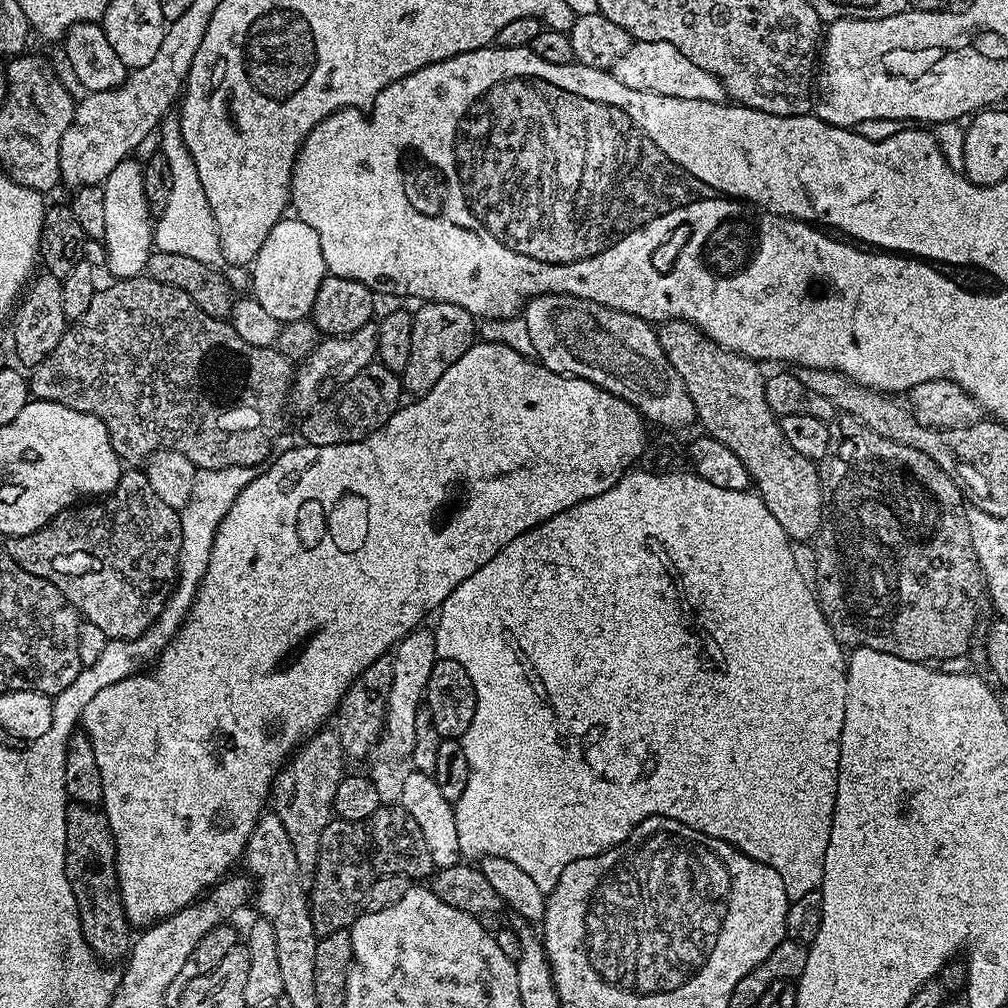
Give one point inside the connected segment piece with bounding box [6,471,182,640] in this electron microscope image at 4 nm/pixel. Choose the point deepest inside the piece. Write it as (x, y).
(118, 558)

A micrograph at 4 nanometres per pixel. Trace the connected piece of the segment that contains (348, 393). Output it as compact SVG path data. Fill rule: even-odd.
M367 364L350 382L336 389L326 397L317 408L303 417L300 424L299 439L314 446L334 446L365 440L371 432L376 432L401 407L400 392L402 380L397 373L391 372L385 364Z

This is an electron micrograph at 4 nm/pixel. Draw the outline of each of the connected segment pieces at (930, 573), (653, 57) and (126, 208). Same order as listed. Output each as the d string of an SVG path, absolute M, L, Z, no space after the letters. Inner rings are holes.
M843 414L837 415L829 423L830 446L822 461L822 487L824 490L824 520L815 537L816 544L816 580L814 591L820 602L820 609L830 626L830 630L849 649L869 648L882 650L886 654L894 654L898 658L906 658L921 662L929 657L937 657L945 662L956 660L968 652L968 643L972 640L972 631L976 628L976 607L980 604L980 596L985 595L984 574L980 571L980 563L974 554L974 542L970 538L968 525L968 508L960 488L948 477L939 466L926 458L922 450L914 446L902 446L898 442L890 442L890 438L882 438L882 434L874 434L866 426L862 426L854 418Z
M637 40L632 43L630 50L626 50L618 62L611 66L611 74L630 90L642 90L662 94L670 98L690 98L698 102L714 102L723 104L726 93L722 82L714 78L714 74L706 74L702 66L690 62L678 46L670 46L670 42L642 42Z
M129 158L114 166L102 187L106 210L106 230L102 241L106 253L106 268L113 272L113 277L121 280L139 276L147 269L148 259L154 251L154 220L153 217L148 217L149 193L144 186L141 161Z

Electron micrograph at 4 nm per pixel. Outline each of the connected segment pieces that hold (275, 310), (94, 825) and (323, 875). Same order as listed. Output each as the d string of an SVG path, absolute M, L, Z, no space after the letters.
M282 218L266 234L262 250L250 265L250 292L271 316L281 322L305 319L318 298L318 286L322 286L326 269L322 258L320 235L299 218Z
M69 803L66 814L66 878L70 882L70 890L74 890L84 937L88 939L88 945L92 947L93 952L104 962L116 962L112 960L118 959L119 956L120 959L127 957L130 951L130 925L116 877L116 843L103 811L95 807Z
M381 806L376 813L368 818L362 818L361 821L332 819L326 826L326 830L322 830L316 871L311 877L312 884L310 880L312 921L317 937L351 929L362 911L366 890L370 890L370 886L374 886L374 882L378 882L378 878L398 874L408 877L409 881L420 882L423 881L420 880L423 876L424 879L431 877L433 871L434 863L419 822L401 806L394 806L394 808Z

